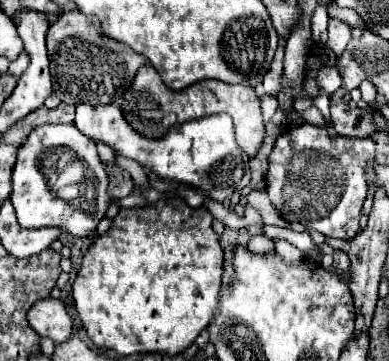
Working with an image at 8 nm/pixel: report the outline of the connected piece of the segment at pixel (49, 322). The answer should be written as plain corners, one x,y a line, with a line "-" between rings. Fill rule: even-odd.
44,298
36,302
28,312
28,322
38,336
52,338
56,344
62,344
72,334
72,318
66,312
66,306
58,298

